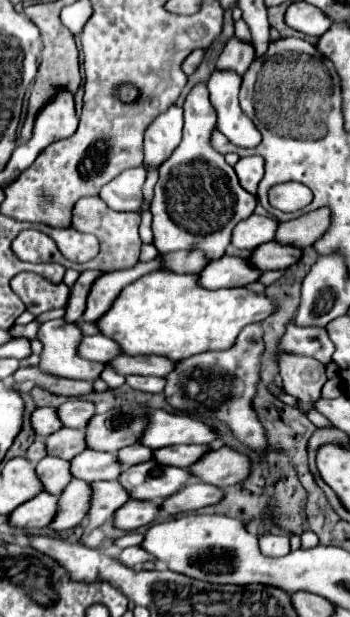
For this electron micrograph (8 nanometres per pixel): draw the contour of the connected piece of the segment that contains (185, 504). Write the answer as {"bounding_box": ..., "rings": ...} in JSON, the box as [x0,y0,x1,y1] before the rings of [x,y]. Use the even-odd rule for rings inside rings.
{"bounding_box":[162,480,224,516],"rings":[[[190,480],[180,492],[176,492],[164,500],[162,512],[168,516],[176,516],[176,514],[212,506],[212,504],[220,502],[220,498],[224,498],[222,488],[206,484],[202,480]]]}

